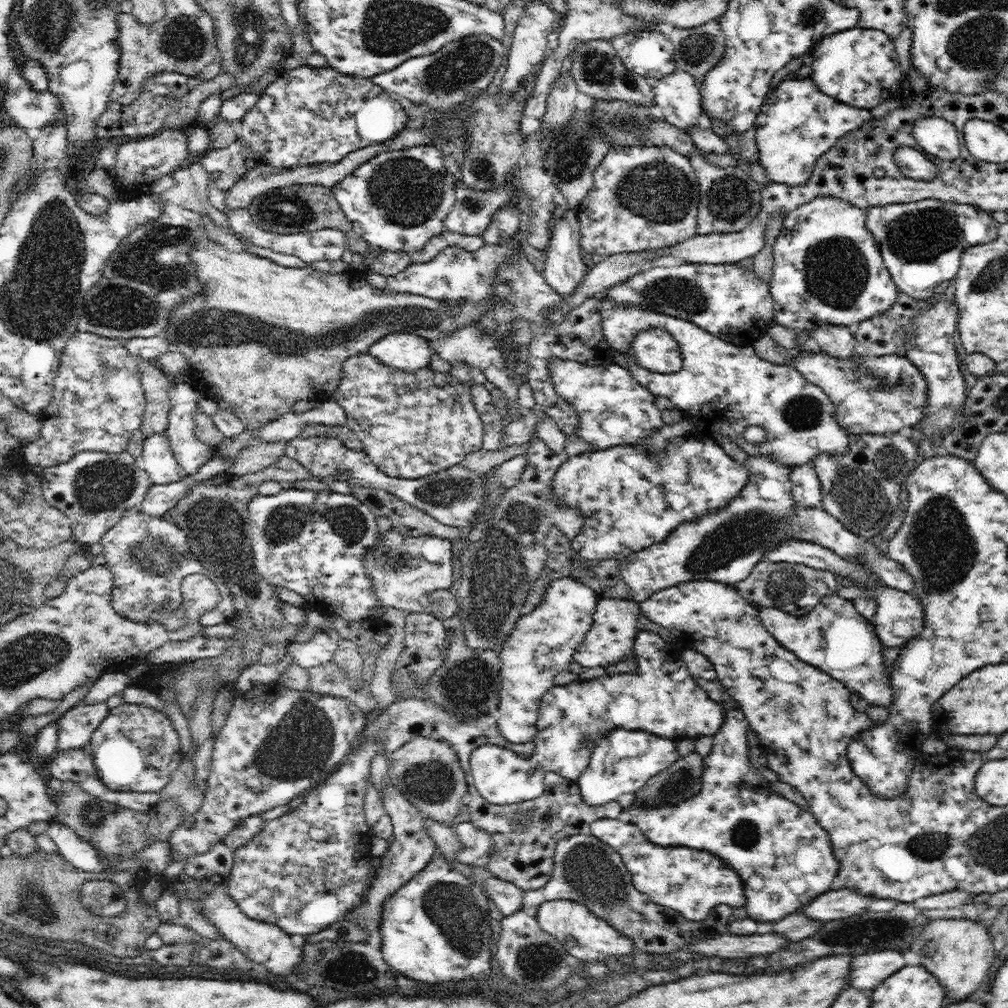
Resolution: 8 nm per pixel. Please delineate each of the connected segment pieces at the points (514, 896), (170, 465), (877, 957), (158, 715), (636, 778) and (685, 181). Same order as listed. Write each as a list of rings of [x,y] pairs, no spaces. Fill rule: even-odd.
[[[486,877],[483,882],[485,892],[498,907],[504,916],[510,916],[519,910],[524,910],[524,891],[512,882],[501,880],[498,877]]]
[[[154,434],[144,438],[139,464],[154,485],[168,485],[187,476],[175,459],[166,434]]]
[[[883,951],[854,957],[848,972],[848,986],[858,990],[872,991],[896,970],[906,966],[906,960],[901,952]]]
[[[124,703],[109,710],[92,732],[88,748],[102,782],[118,792],[160,793],[184,758],[180,738],[162,710]]]
[[[612,730],[598,740],[586,770],[577,780],[580,795],[588,805],[600,806],[616,801],[621,794],[640,790],[652,776],[668,768],[678,757],[676,742],[669,738],[660,738],[645,730]]]
[[[612,146],[608,154],[602,158],[600,166],[596,167],[593,174],[593,187],[590,192],[582,199],[582,202],[576,208],[578,221],[580,221],[580,248],[587,250],[589,256],[592,254],[600,254],[603,257],[612,256],[612,254],[621,253],[638,253],[650,251],[652,249],[663,249],[664,247],[674,246],[680,242],[684,242],[697,234],[697,212],[699,209],[699,182],[697,174],[691,165],[687,156],[676,152],[668,146]]]

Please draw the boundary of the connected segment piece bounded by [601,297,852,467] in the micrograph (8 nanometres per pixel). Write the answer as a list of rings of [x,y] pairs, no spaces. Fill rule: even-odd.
[[[608,297],[603,299],[601,317],[604,337],[606,337],[610,347],[618,352],[628,352],[635,334],[646,327],[662,328],[670,331],[670,334],[674,336],[683,357],[683,368],[679,372],[660,375],[638,367],[634,359],[629,359],[633,362],[629,362],[628,370],[633,378],[654,396],[666,396],[670,399],[672,405],[679,410],[679,415],[692,424],[689,436],[704,440],[714,439],[717,442],[722,435],[728,435],[748,455],[768,455],[789,467],[813,461],[820,453],[840,454],[847,449],[852,434],[846,432],[838,424],[836,407],[832,405],[832,401],[822,389],[810,385],[796,369],[763,360],[756,355],[753,347],[741,347],[739,343],[725,342],[720,337],[710,334],[710,332],[694,323],[644,309],[640,306],[614,305]],[[746,426],[763,428],[766,432],[766,440],[756,444],[746,441],[744,439]]]

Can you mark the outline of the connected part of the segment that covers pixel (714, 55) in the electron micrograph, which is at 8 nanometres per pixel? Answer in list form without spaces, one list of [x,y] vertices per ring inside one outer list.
[[[718,19],[706,22],[696,28],[676,28],[669,35],[670,42],[674,45],[675,62],[677,69],[689,72],[701,88],[704,75],[718,64],[726,50],[726,37],[722,32]]]

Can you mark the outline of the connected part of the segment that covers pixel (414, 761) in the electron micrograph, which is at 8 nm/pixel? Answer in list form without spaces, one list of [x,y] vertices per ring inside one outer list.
[[[416,735],[398,750],[385,753],[389,760],[387,780],[406,797],[414,812],[450,826],[460,820],[465,812],[462,796],[468,786],[461,760],[449,741]]]

